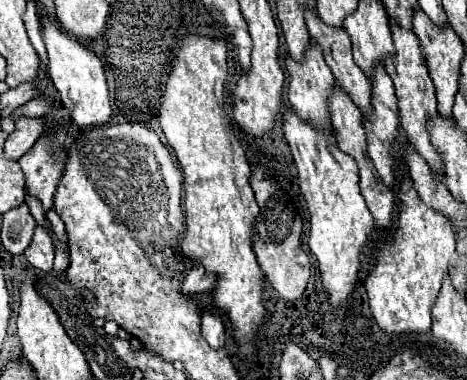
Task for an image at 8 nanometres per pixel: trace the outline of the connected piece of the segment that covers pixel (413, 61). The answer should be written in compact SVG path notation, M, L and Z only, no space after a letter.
M391 26L393 32L393 42L397 48L397 54L391 56L385 64L387 74L391 76L393 84L395 84L395 94L399 98L399 112L401 112L401 126L407 132L409 144L417 150L417 154L429 164L429 168L433 170L433 174L437 176L437 180L443 178L443 158L437 152L437 148L431 144L429 140L429 130L427 124L431 122L431 118L435 118L437 114L437 100L435 100L435 88L433 82L427 74L427 66L423 62L423 56L419 54L419 40L415 38L413 32L409 30L399 30L399 26Z

